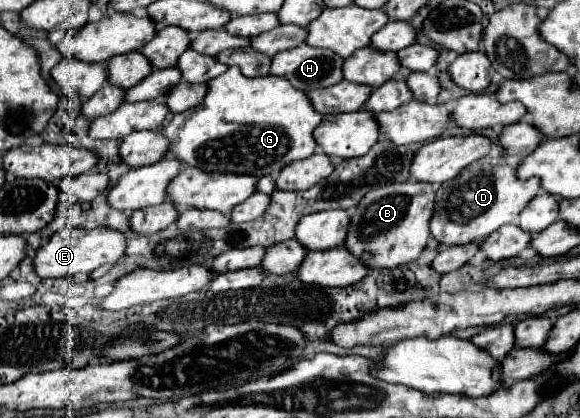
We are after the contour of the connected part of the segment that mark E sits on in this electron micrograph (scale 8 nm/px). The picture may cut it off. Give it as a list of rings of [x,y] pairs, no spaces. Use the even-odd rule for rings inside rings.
[[[94,227],[94,229],[64,229],[54,233],[36,253],[34,269],[40,277],[76,277],[90,275],[94,269],[110,263],[114,265],[118,259],[126,255],[126,237],[118,229],[110,227]]]

